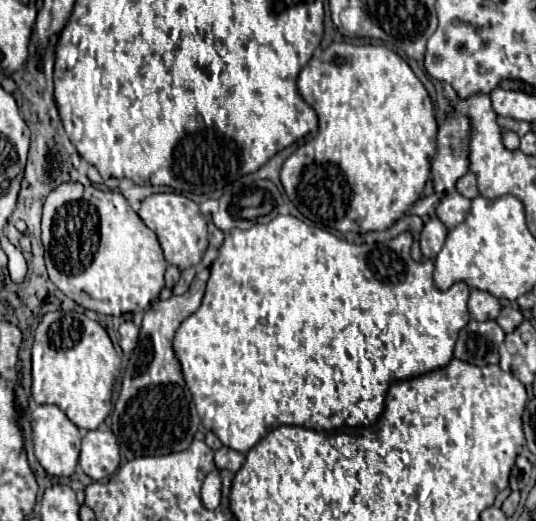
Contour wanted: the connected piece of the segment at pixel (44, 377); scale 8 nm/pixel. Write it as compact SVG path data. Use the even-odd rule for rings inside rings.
M48 312L36 328L32 346L32 398L36 404L56 404L78 428L96 430L112 410L112 386L120 374L120 356L116 354L106 330L78 312Z

